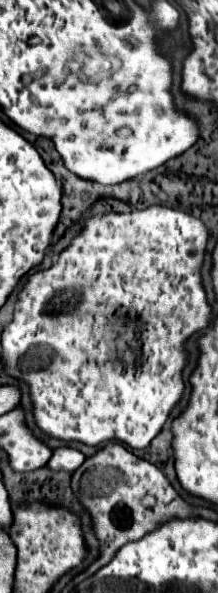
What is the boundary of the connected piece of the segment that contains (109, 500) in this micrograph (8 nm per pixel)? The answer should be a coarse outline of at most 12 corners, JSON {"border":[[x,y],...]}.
{"border":[[113,442],[71,488],[105,566],[173,516],[195,516],[147,460]]}

